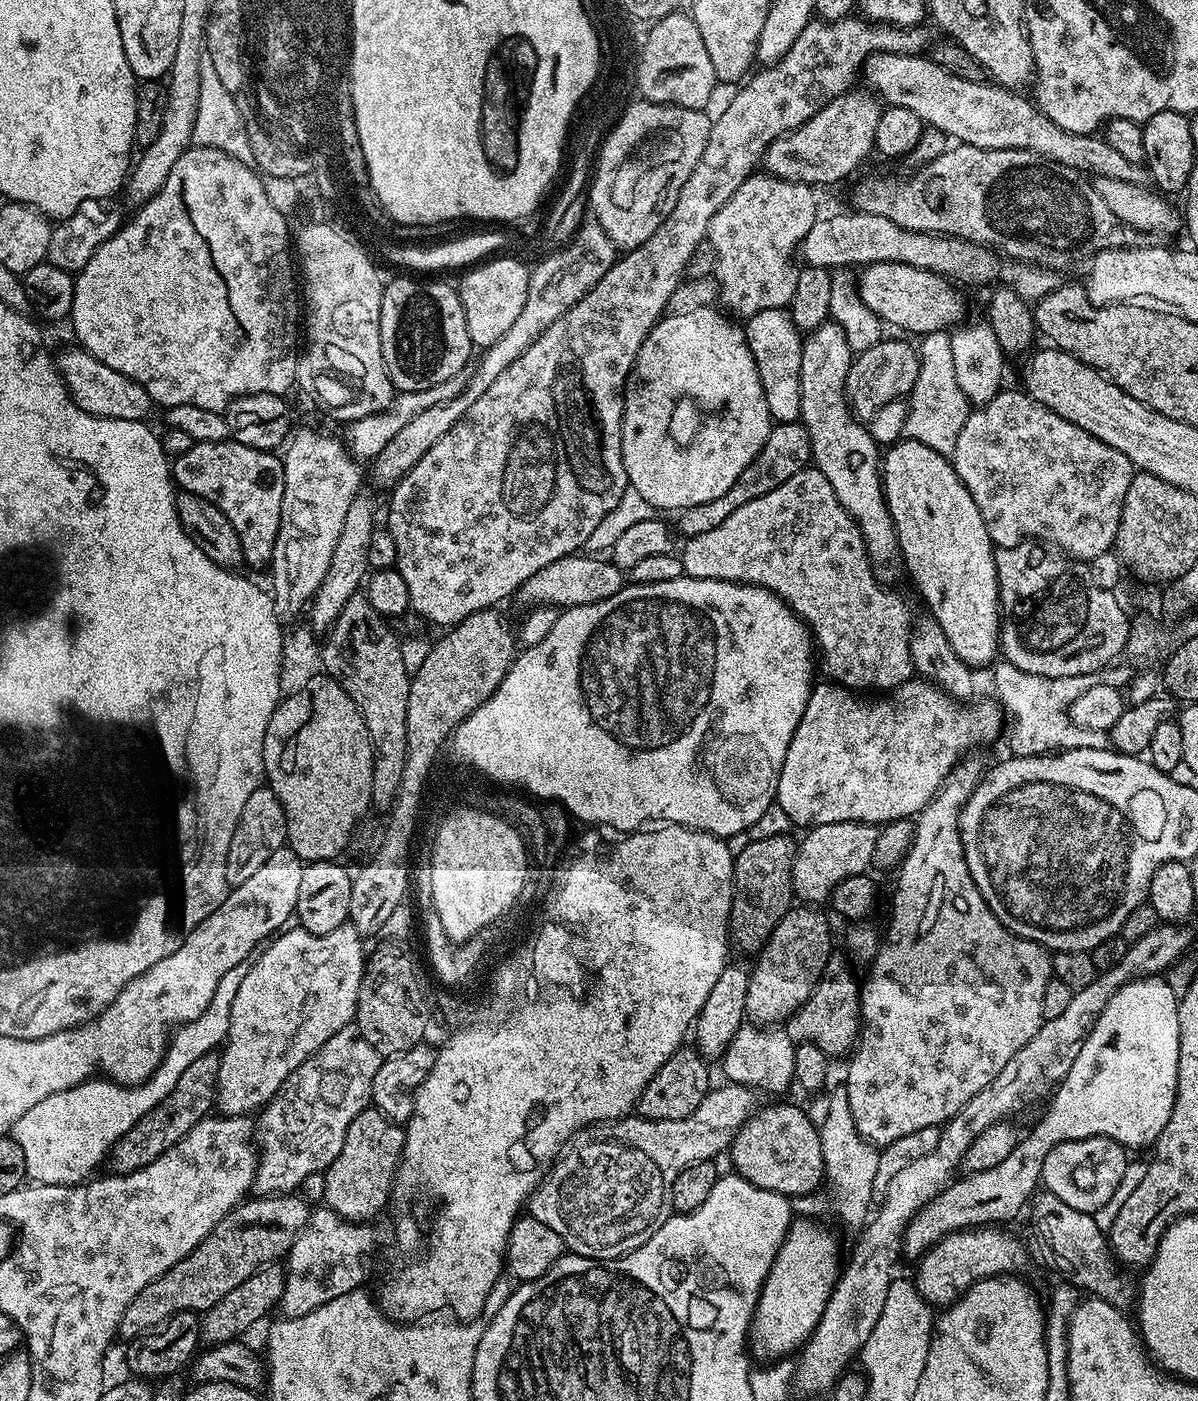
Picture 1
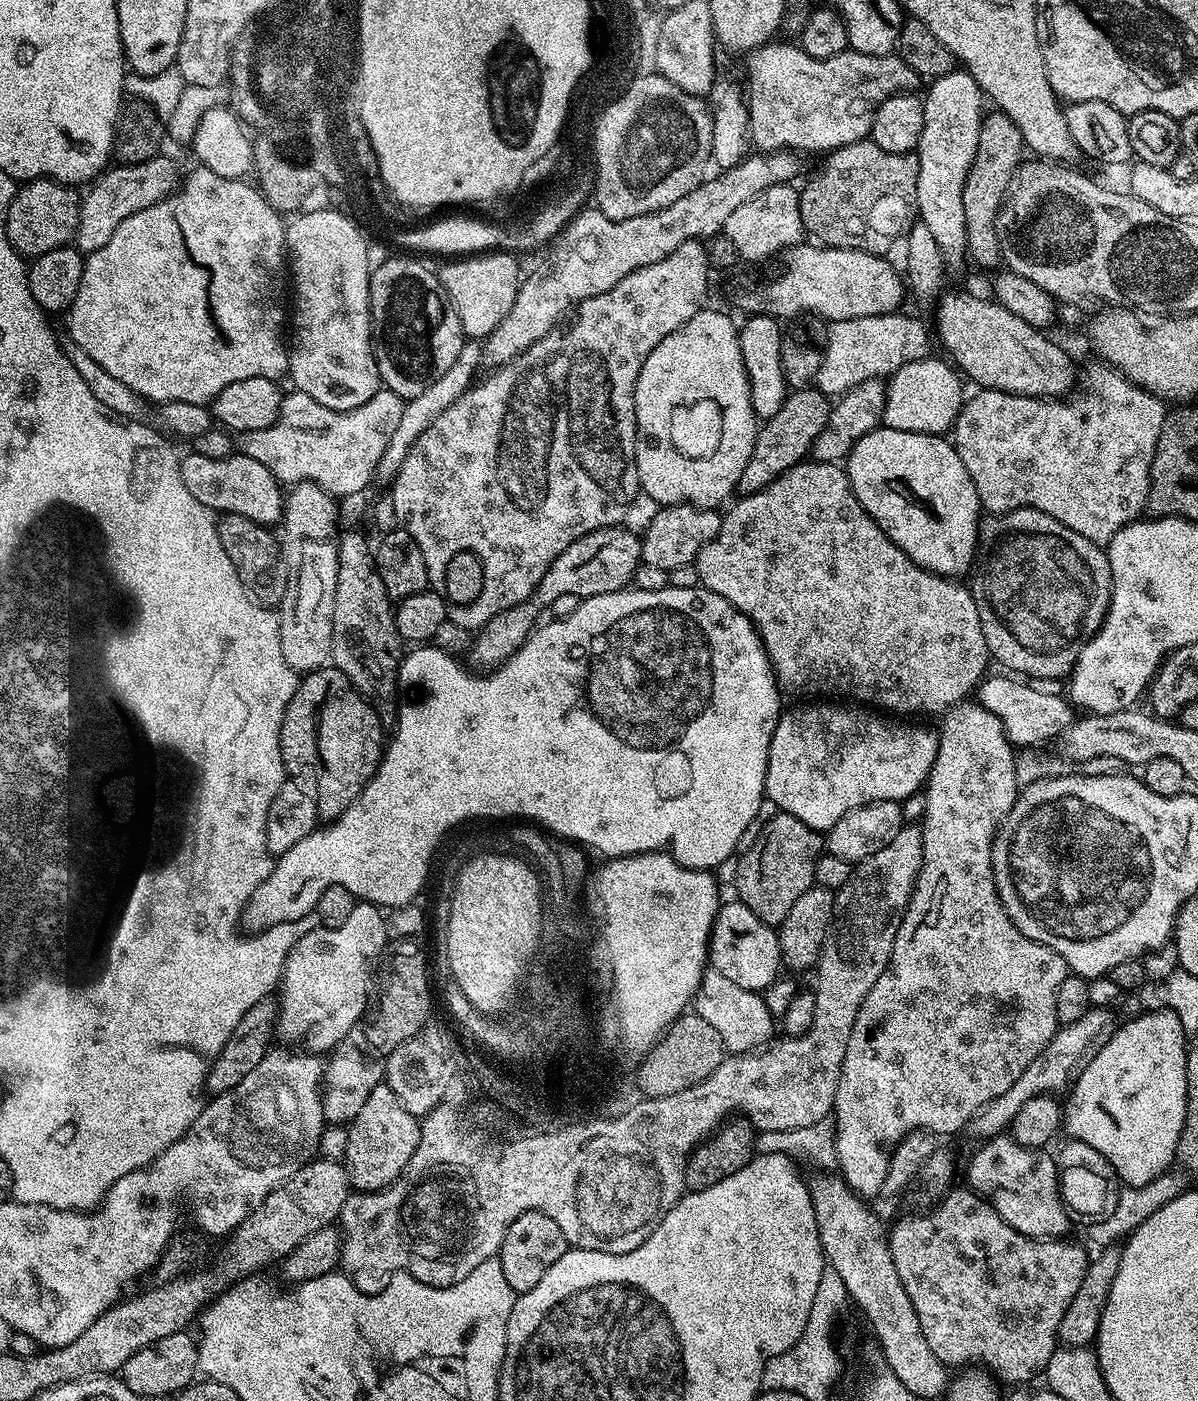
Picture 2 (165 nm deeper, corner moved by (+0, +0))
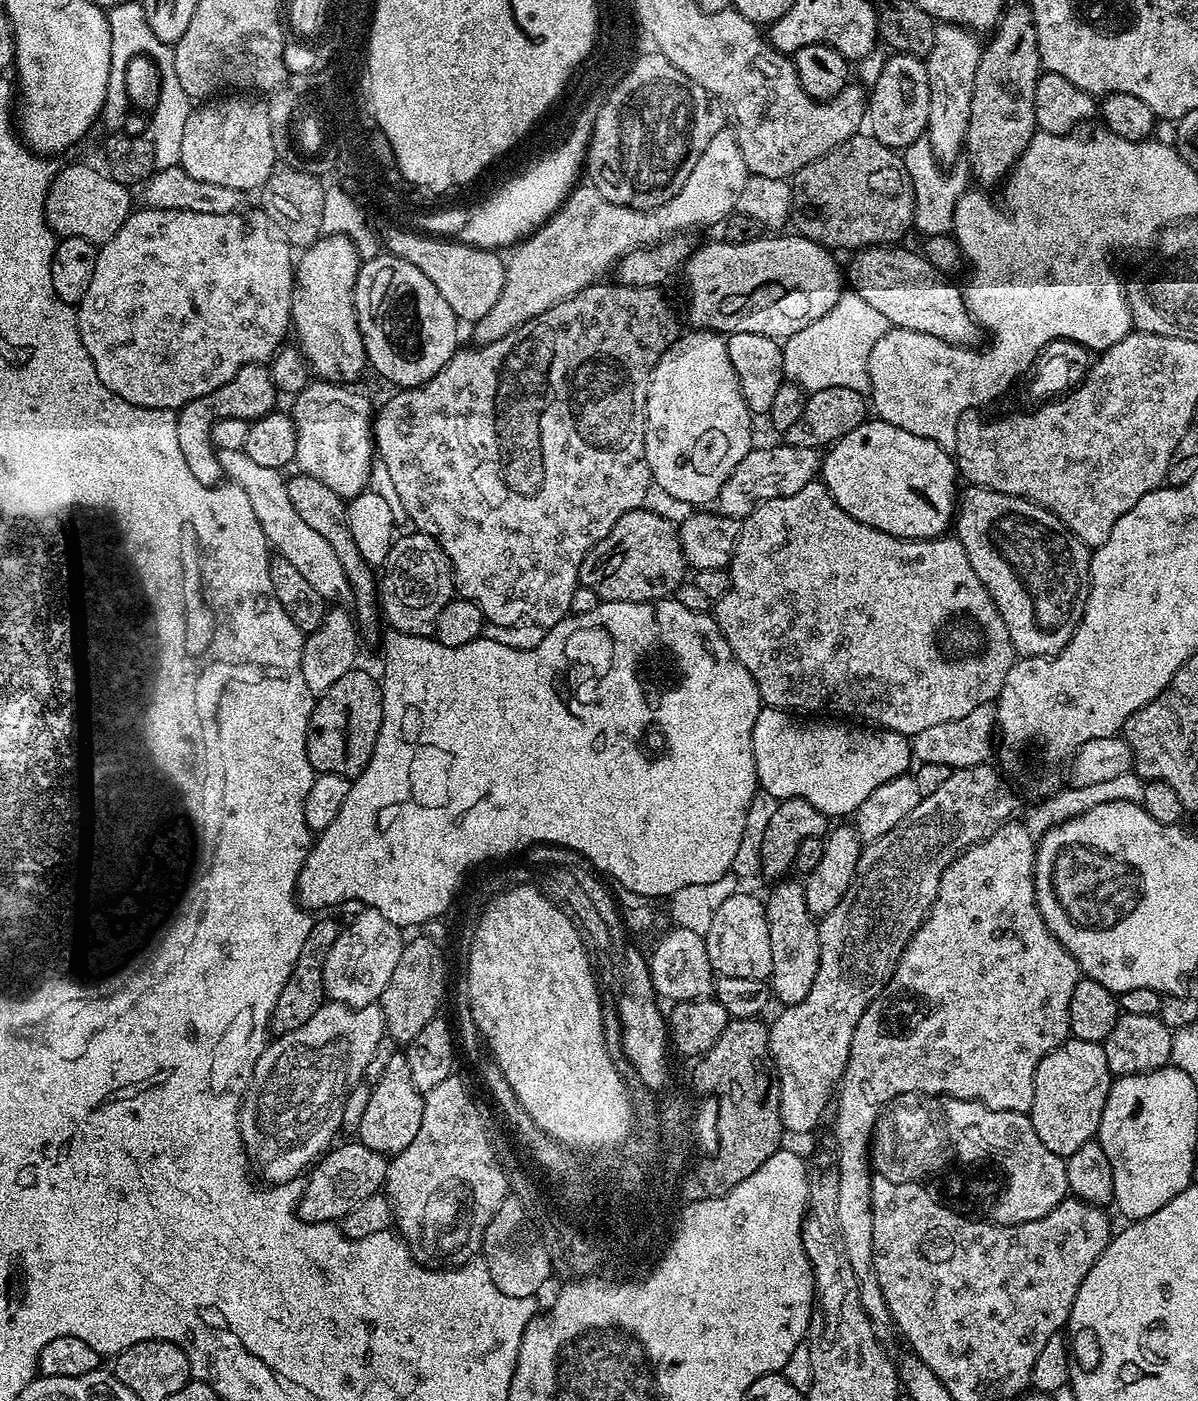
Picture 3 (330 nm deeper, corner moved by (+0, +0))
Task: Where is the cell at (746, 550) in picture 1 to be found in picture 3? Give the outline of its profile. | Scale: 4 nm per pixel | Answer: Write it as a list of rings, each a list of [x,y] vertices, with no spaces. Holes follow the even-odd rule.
[[[819,479],[811,480],[793,496],[770,498],[745,516],[740,524],[732,563],[726,571],[728,589],[720,600],[715,601],[714,619],[734,658],[738,658],[738,662],[746,666],[750,678],[754,678],[761,701],[770,708],[787,710],[792,714],[837,712],[840,718],[861,716],[864,719],[861,721],[869,725],[889,728],[910,738],[929,726],[954,722],[954,718],[966,718],[970,710],[992,704],[1000,695],[1006,674],[1018,659],[1016,647],[1010,642],[1010,633],[1006,631],[1006,622],[1002,622],[1002,614],[998,614],[998,606],[994,606],[978,574],[974,574],[974,566],[970,566],[970,558],[966,558],[966,550],[955,535],[945,534],[935,540],[904,540],[901,536],[891,536],[866,526],[850,518],[850,514],[834,502],[830,490]]]

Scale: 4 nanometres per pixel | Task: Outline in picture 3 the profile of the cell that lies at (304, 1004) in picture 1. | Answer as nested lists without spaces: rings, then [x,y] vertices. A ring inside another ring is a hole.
[[[365,907],[358,918],[341,927],[334,946],[326,954],[322,970],[325,997],[352,1008],[377,1003],[386,990],[386,982],[390,982],[390,974],[394,974],[394,966],[398,966],[398,958],[402,958],[405,943],[405,933],[390,918],[382,918],[378,910]]]

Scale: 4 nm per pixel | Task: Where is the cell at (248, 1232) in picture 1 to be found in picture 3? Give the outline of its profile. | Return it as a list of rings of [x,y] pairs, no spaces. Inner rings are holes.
[[[359,1142],[339,1144],[323,1153],[315,1167],[307,1173],[308,1180],[306,1179],[304,1192],[300,1195],[299,1219],[311,1224],[343,1221],[345,1214],[354,1210],[362,1198],[370,1198],[370,1194],[383,1189],[389,1157],[383,1156],[378,1150],[370,1150],[370,1146]]]

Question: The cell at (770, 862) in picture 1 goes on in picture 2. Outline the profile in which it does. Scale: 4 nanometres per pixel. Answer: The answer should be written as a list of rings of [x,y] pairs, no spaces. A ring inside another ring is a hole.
[[[777,811],[775,815],[776,817],[764,829],[762,827],[759,829],[755,842],[743,849],[744,857],[742,852],[740,862],[738,860],[735,865],[734,882],[736,882],[735,895],[743,904],[750,906],[750,910],[754,910],[754,914],[758,914],[762,922],[779,926],[786,918],[786,914],[790,914],[794,902],[798,902],[798,898],[802,898],[802,894],[806,894],[806,890],[813,887],[816,859],[825,851],[826,844],[821,833],[806,826],[806,822],[794,818],[788,812]]]

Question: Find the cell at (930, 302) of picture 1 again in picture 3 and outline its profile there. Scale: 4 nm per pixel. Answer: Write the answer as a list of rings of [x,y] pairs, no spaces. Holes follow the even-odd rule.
[[[765,234],[754,242],[746,242],[745,244],[726,244],[717,242],[717,244],[704,244],[700,249],[693,251],[689,255],[686,263],[682,268],[682,277],[688,283],[688,320],[693,329],[711,330],[721,334],[731,334],[734,332],[745,332],[746,334],[762,334],[769,336],[772,340],[780,340],[798,334],[798,330],[806,330],[806,326],[810,326],[810,322],[818,322],[818,318],[822,318],[822,314],[826,314],[826,310],[830,310],[838,302],[842,291],[842,268],[836,265],[836,260],[829,249],[822,247],[818,242],[808,240],[799,234],[791,234],[792,236],[780,236],[784,234]]]

